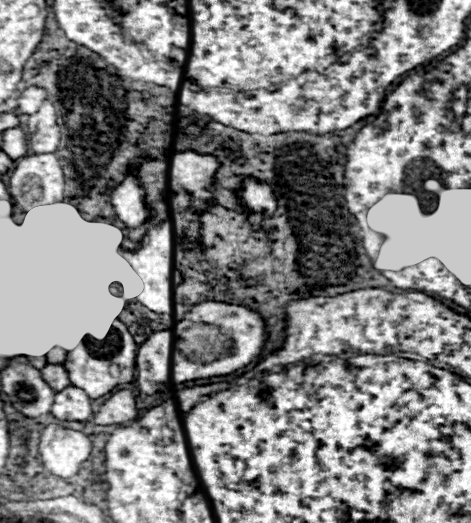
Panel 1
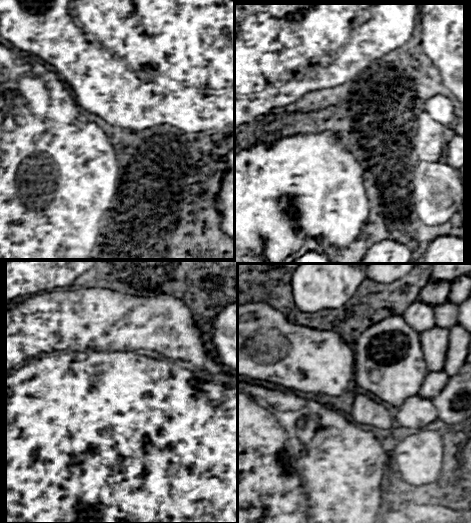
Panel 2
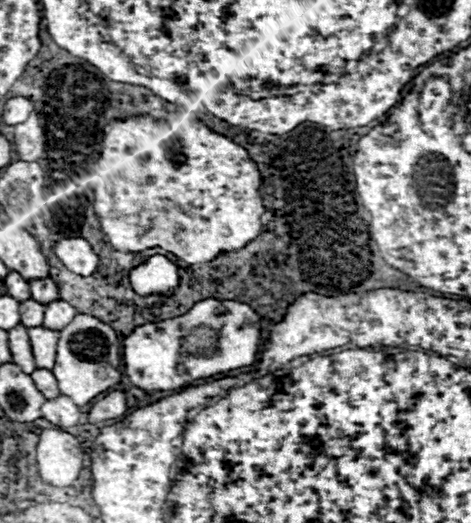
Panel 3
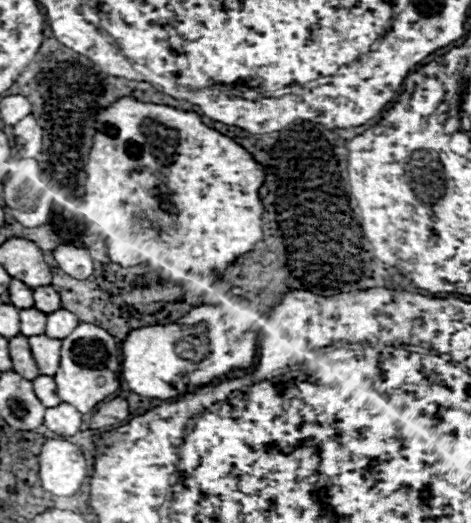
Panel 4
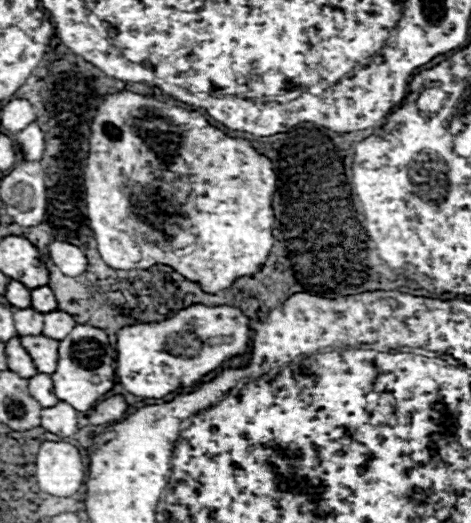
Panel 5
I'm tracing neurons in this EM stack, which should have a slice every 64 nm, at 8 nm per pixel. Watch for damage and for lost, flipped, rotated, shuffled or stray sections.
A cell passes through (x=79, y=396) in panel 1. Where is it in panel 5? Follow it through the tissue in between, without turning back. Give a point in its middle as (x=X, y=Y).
(x=62, y=419)

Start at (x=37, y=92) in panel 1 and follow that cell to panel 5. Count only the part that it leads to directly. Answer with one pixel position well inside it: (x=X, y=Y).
(x=17, y=115)

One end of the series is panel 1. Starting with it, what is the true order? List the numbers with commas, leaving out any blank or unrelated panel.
1, 2, 3, 4, 5

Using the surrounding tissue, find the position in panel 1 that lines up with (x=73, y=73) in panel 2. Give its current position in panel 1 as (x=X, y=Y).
(x=386, y=78)

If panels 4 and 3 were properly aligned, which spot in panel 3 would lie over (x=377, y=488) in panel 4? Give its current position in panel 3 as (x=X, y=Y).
(x=376, y=483)

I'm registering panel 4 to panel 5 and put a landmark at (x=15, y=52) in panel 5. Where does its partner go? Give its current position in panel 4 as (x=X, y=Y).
(x=11, y=49)

